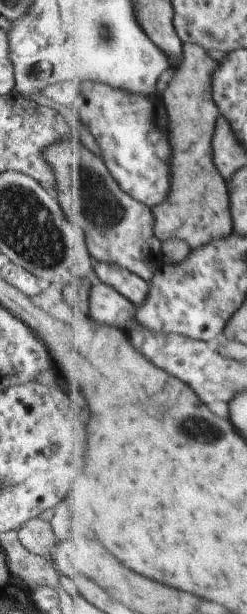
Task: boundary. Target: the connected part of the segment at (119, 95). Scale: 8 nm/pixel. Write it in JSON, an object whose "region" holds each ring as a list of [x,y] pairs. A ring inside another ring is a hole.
{"region":[[[84,83],[83,98],[80,105],[73,109],[85,124],[88,134],[93,138],[92,144],[101,152],[106,166],[118,185],[133,199],[148,205],[150,208],[164,203],[170,195],[170,163],[172,163],[172,147],[170,147],[170,132],[168,111],[164,101],[158,95],[138,95],[122,89],[112,89],[101,84]]]}

